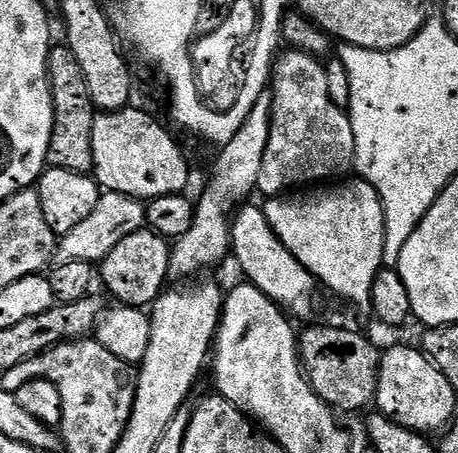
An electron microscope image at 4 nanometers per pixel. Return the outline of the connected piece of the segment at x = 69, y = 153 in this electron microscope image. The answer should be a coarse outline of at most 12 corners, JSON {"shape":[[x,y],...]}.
{"shape":[[48,54],[54,128],[48,162],[94,171],[94,120],[82,64]]}

